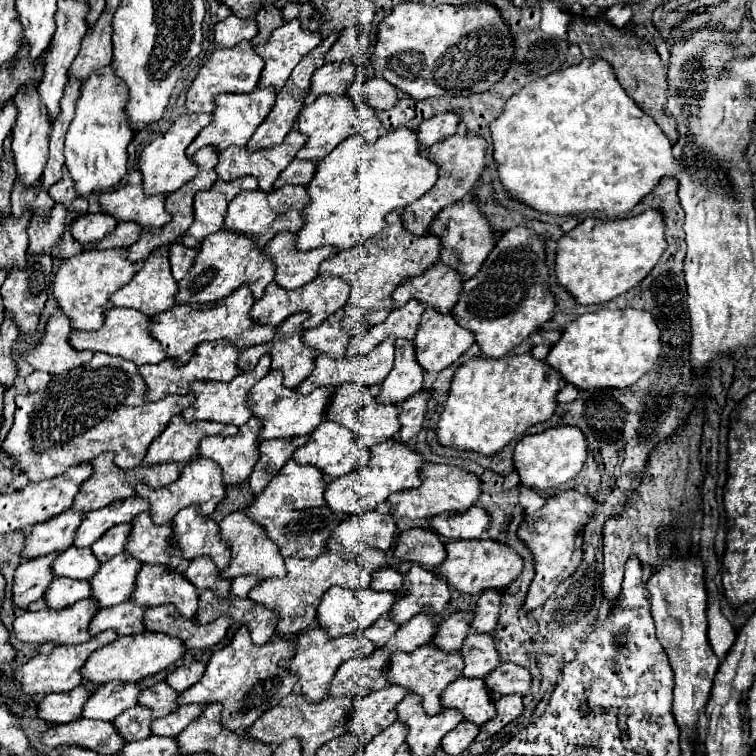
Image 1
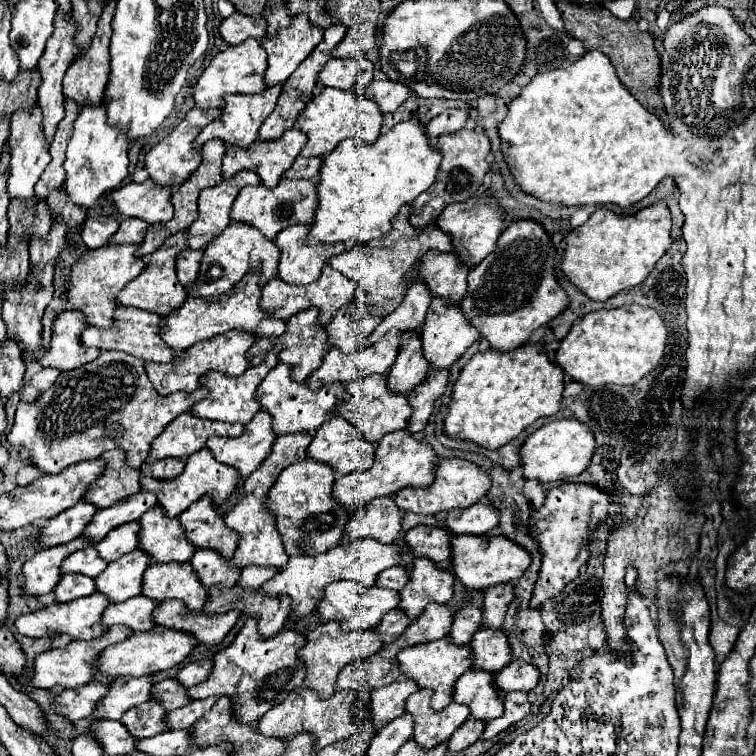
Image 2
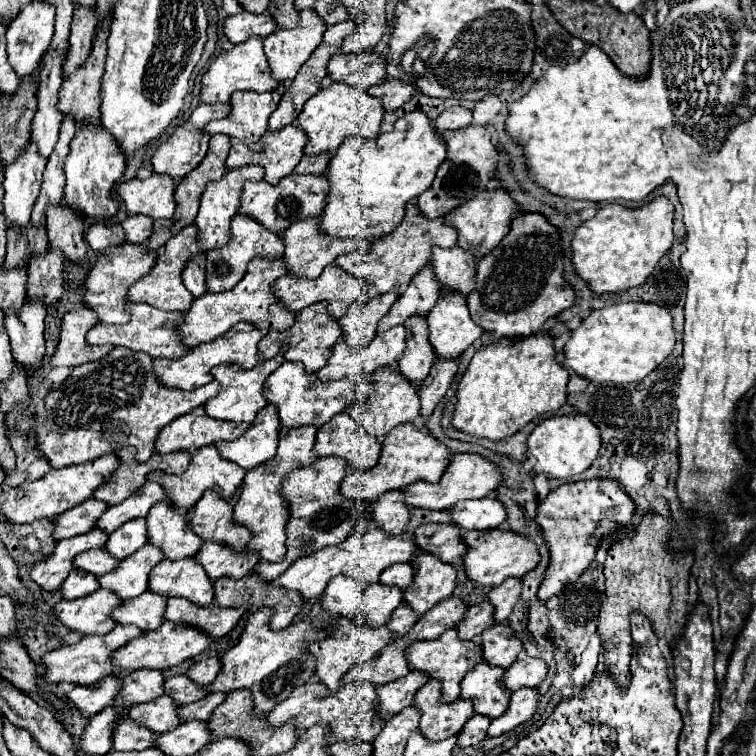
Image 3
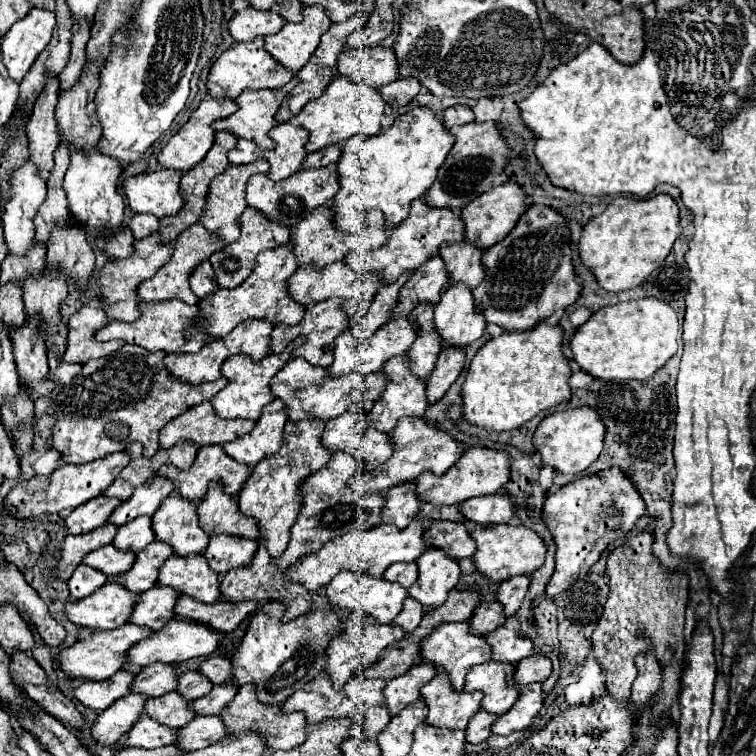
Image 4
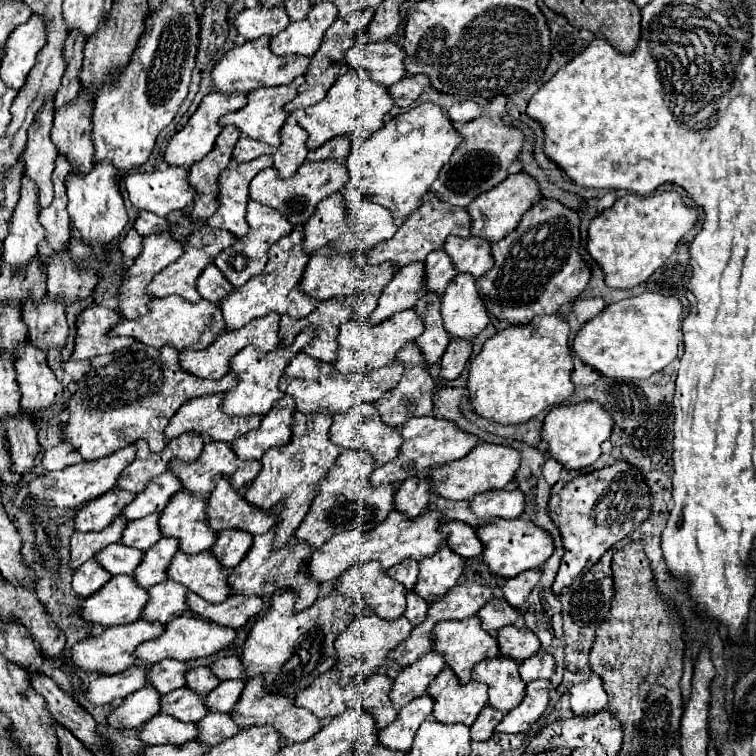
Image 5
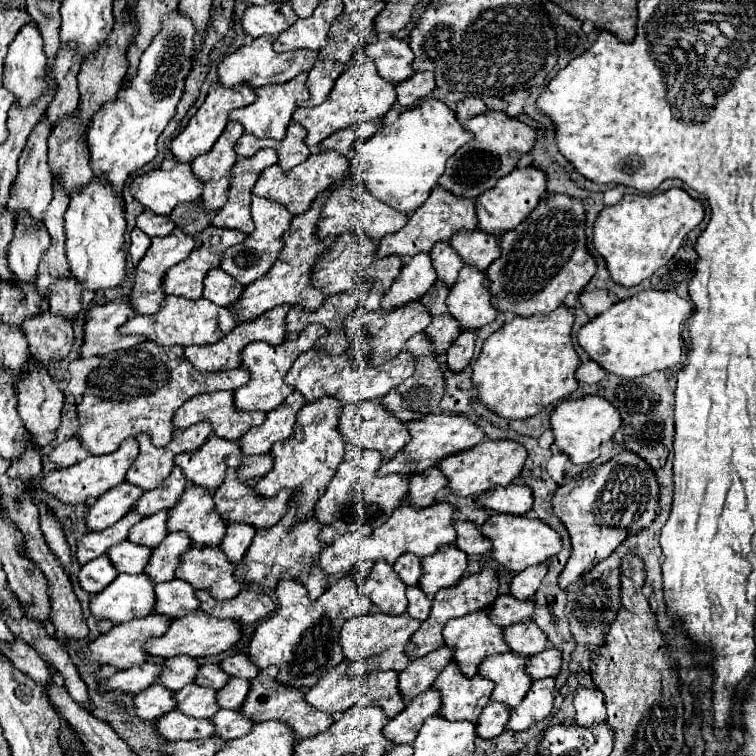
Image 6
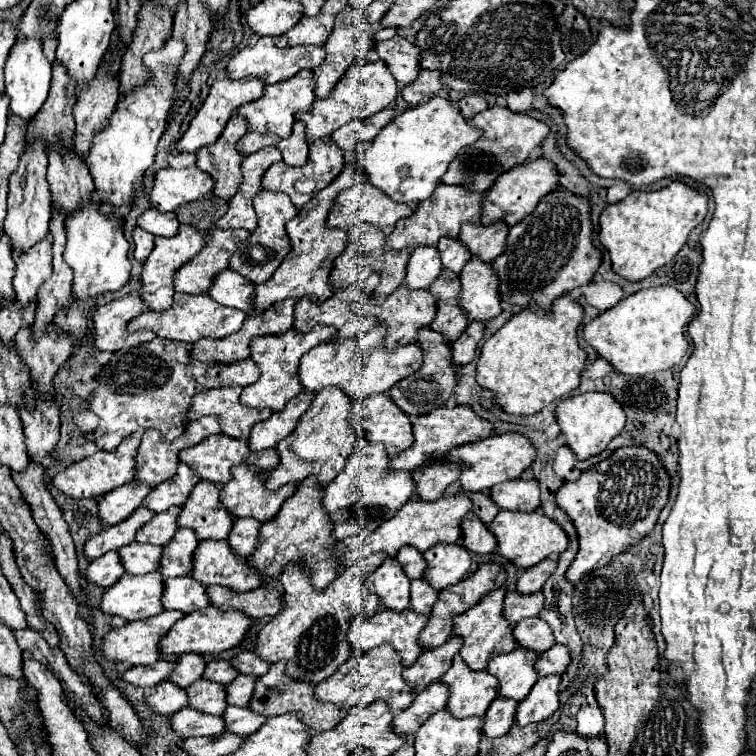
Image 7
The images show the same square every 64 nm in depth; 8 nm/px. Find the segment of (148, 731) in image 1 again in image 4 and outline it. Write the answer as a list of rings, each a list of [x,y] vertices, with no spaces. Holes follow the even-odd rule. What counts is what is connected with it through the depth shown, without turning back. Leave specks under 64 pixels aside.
[[[172,690],[156,700],[148,700],[146,714],[156,718],[160,724],[182,728],[184,724],[192,722],[196,718],[196,712],[192,712],[192,702],[184,700],[180,692]]]

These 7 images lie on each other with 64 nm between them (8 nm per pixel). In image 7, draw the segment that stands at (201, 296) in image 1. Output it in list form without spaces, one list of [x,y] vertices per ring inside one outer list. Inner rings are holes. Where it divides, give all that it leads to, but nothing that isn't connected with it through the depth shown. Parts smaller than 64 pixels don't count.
[[[260,192],[254,198],[254,210],[258,214],[258,228],[252,232],[252,236],[240,244],[240,248],[234,252],[230,260],[230,268],[246,276],[248,280],[262,284],[264,280],[272,278],[272,272],[282,264],[284,256],[288,256],[288,232],[286,232],[286,222],[292,220],[298,214],[298,208],[284,196],[284,192]]]

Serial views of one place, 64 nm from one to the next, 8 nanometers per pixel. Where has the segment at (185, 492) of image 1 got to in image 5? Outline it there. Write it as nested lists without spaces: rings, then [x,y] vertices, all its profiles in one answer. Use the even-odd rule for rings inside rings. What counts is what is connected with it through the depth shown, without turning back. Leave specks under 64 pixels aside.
[[[210,440],[204,444],[204,450],[202,454],[192,462],[192,464],[184,464],[182,460],[172,460],[172,464],[168,464],[168,468],[180,478],[182,486],[190,492],[196,492],[196,494],[202,494],[202,496],[208,496],[212,492],[212,488],[216,486],[216,476],[218,474],[226,474],[232,482],[232,486],[236,490],[246,490],[246,484],[252,482],[258,474],[260,474],[260,460],[240,460],[234,452],[232,452],[232,446],[226,444],[226,442],[216,442],[216,440]]]

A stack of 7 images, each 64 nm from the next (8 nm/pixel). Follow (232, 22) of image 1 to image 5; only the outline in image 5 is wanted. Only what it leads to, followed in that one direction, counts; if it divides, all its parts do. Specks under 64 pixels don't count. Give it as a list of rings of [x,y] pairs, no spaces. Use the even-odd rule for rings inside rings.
[[[256,6],[256,8],[246,8],[240,12],[234,20],[234,26],[242,38],[256,40],[260,36],[276,36],[280,34],[286,26],[290,24],[288,14],[284,12],[282,6]]]

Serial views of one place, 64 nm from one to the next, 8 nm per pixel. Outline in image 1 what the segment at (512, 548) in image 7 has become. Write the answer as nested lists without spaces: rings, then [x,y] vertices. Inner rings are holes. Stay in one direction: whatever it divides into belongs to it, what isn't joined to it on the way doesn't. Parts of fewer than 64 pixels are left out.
[[[476,538],[476,540],[452,540],[446,542],[446,560],[442,562],[442,566],[436,570],[438,576],[446,578],[450,586],[454,586],[460,592],[466,594],[480,594],[488,588],[506,588],[512,580],[516,580],[516,576],[520,576],[522,568],[524,568],[524,560],[520,560],[520,556],[516,556],[516,552],[512,552],[506,544],[496,544],[496,540],[488,540],[488,538]]]

